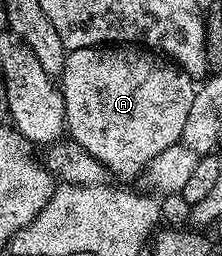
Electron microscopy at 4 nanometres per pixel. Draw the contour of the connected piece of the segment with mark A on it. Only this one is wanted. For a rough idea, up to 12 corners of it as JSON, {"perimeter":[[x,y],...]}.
{"perimeter":[[130,43],[73,49],[70,140],[135,177],[180,144],[196,88]]}

